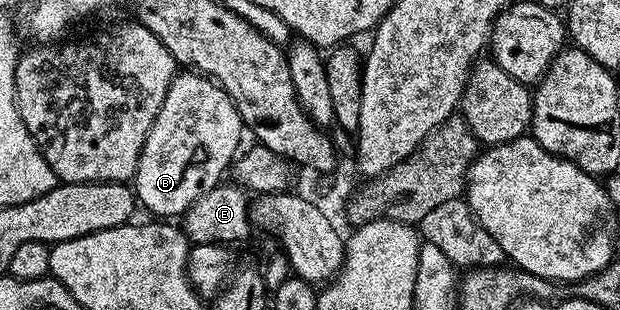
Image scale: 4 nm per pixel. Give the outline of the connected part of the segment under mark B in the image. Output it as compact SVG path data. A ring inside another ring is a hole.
M196 71L178 72L177 76L170 80L164 93L165 97L162 96L160 98L161 106L159 107L159 115L155 115L155 123L151 123L151 131L147 135L147 139L143 143L143 151L139 155L137 175L135 178L135 196L139 202L140 208L142 210L145 208L146 211L149 212L149 215L152 215L154 218L177 219L186 213L200 197L207 195L207 191L211 191L215 186L222 184L224 177L221 176L223 176L224 173L226 176L227 170L232 166L235 158L238 156L239 150L242 148L241 133L243 134L243 122L239 111L235 107L235 103L227 95L227 91L223 91L216 81Z

